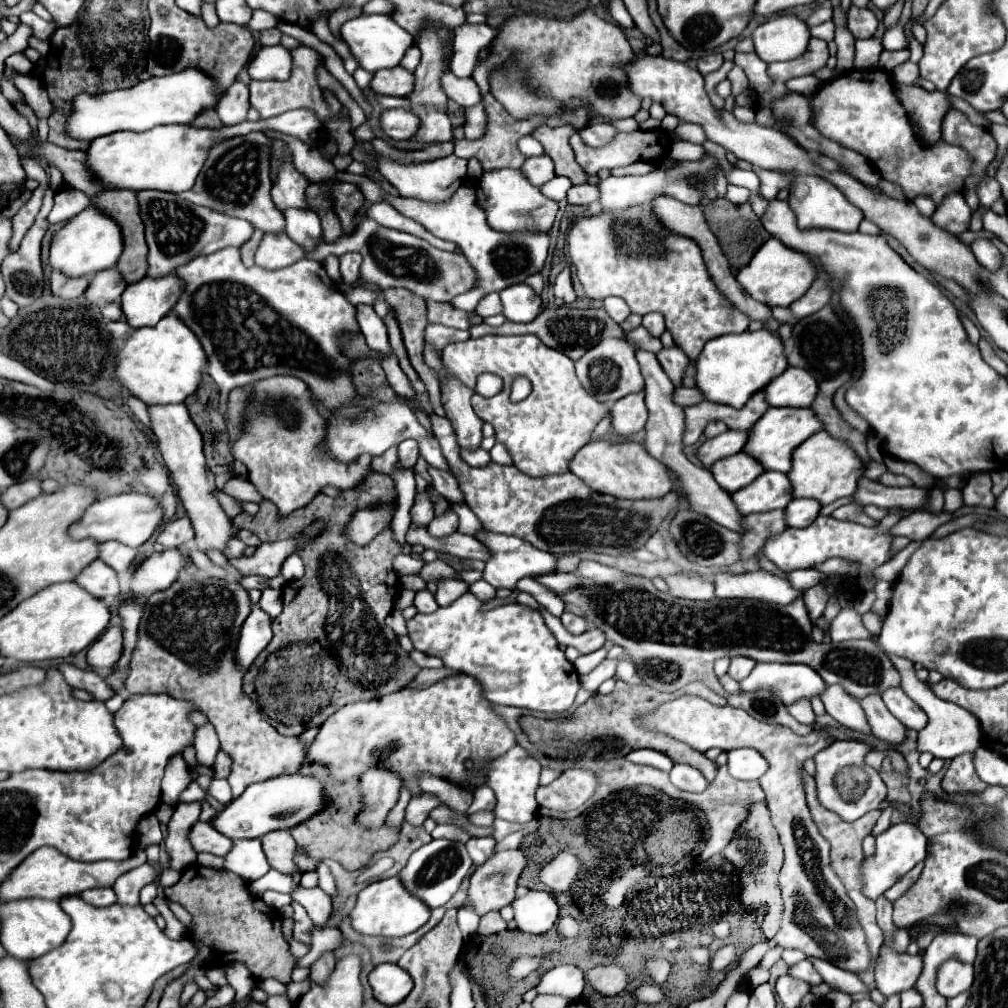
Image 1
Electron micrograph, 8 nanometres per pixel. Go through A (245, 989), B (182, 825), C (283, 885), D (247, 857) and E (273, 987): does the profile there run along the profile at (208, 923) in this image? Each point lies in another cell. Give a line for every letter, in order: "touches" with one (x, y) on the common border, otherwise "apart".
A: touches (250, 971)
B: touches (188, 866)
C: touches (251, 891)
D: touches (238, 875)
E: touches (273, 978)

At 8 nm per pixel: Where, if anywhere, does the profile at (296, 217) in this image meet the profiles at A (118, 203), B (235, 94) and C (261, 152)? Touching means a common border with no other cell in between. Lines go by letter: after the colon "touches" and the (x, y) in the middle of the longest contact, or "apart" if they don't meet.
A: apart
B: apart
C: touches (285, 221)

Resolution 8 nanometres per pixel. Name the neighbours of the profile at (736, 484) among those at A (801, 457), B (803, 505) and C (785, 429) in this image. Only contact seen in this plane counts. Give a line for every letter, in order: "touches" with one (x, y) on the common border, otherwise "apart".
A: apart
B: apart
C: touches (755, 458)

